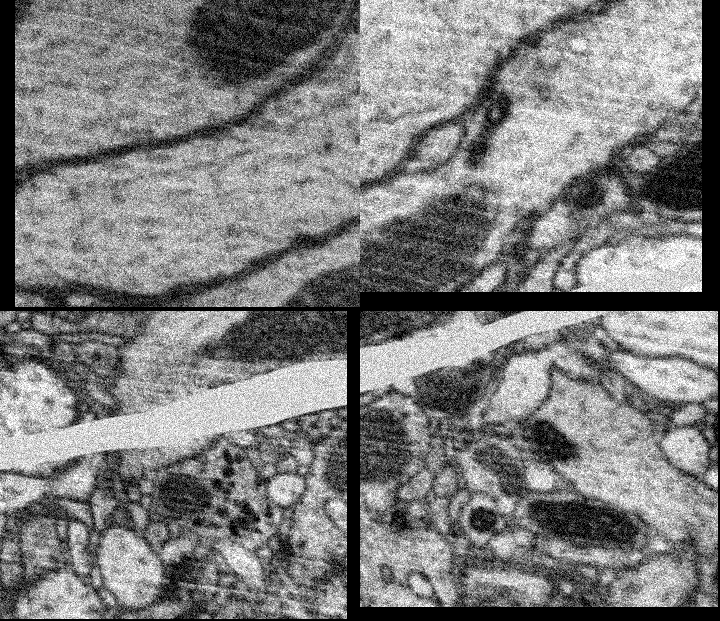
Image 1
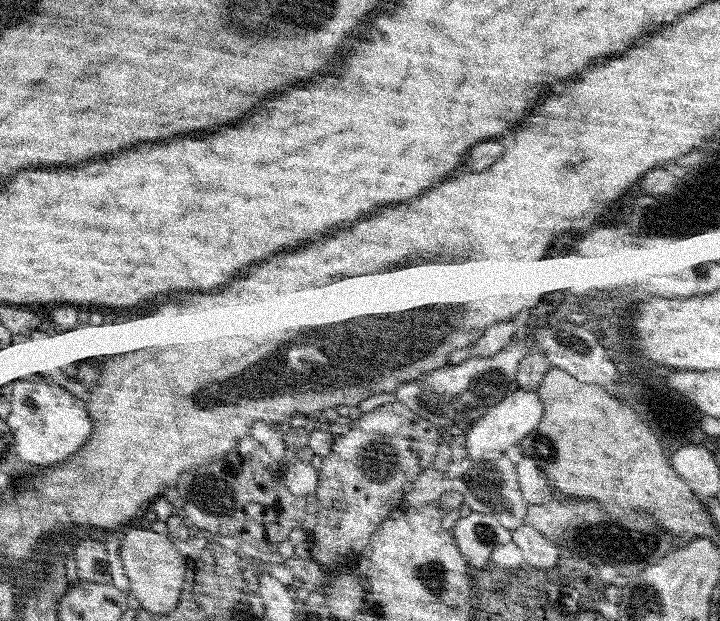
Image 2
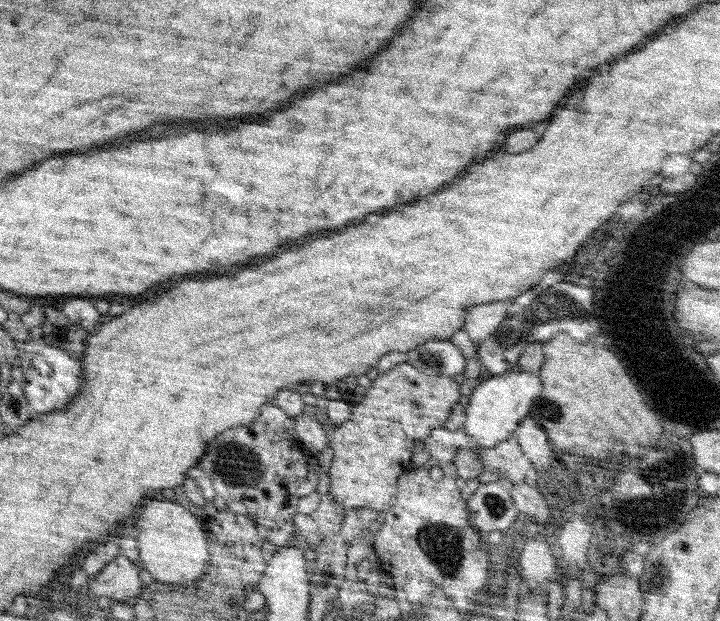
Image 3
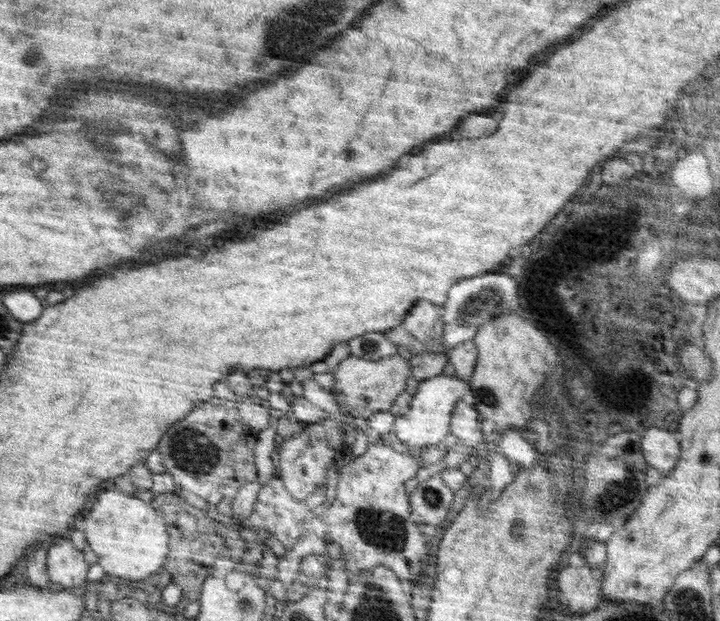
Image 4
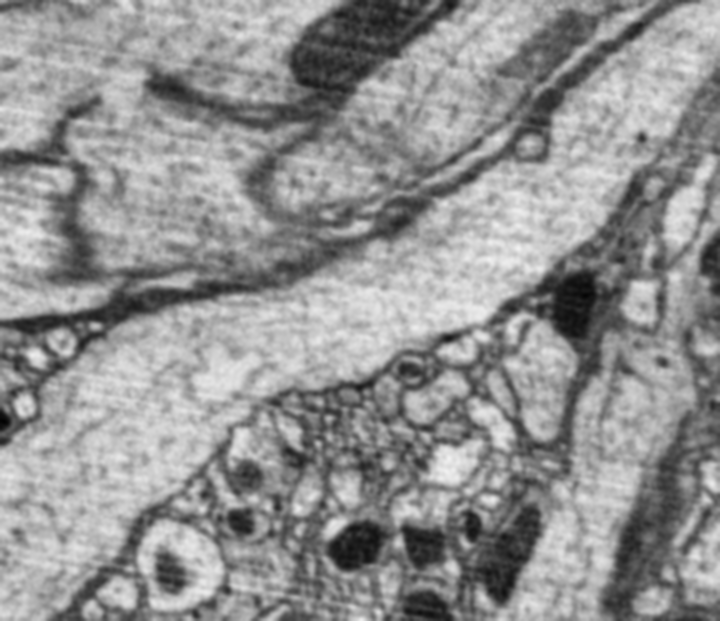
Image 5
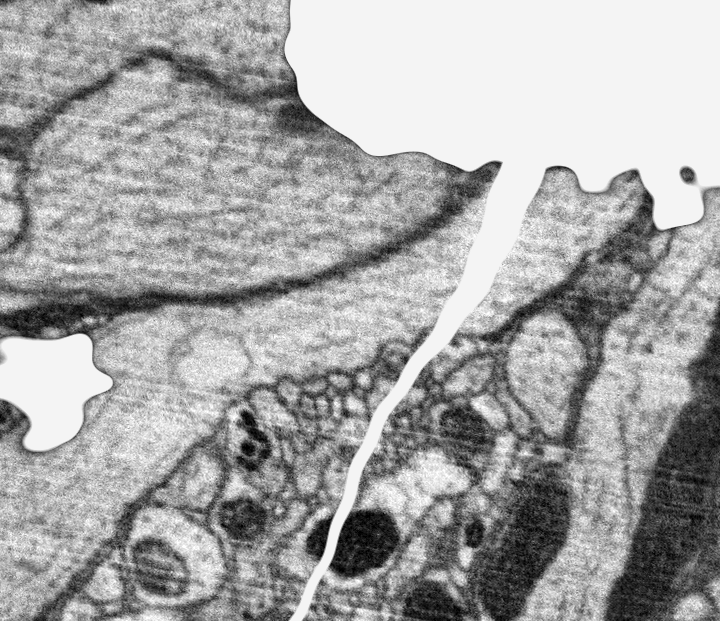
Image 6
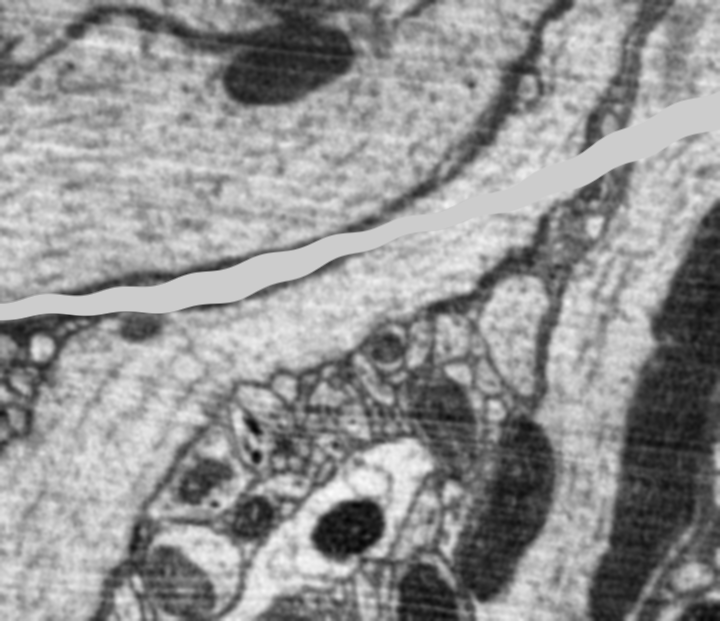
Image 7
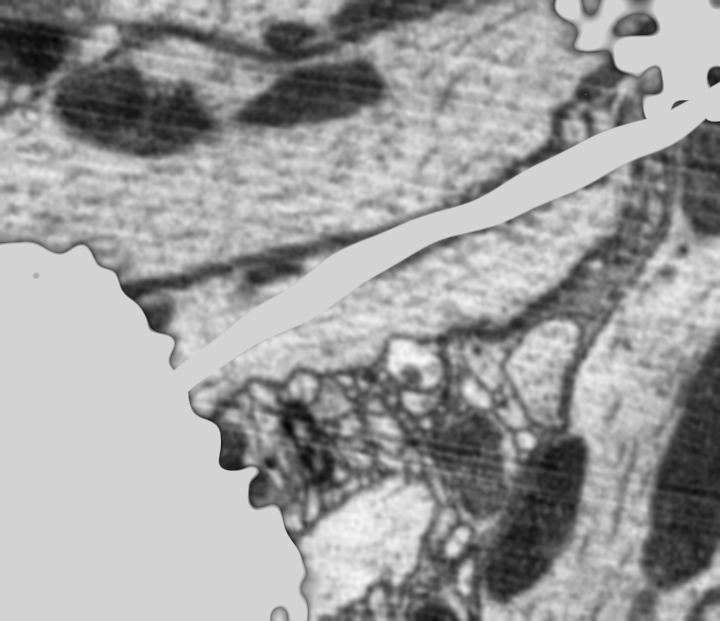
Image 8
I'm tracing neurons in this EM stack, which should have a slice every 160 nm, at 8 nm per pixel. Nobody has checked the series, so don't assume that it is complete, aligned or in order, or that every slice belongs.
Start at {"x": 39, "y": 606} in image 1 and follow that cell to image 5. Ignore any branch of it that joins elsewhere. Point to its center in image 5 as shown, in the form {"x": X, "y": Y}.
{"x": 121, "y": 593}

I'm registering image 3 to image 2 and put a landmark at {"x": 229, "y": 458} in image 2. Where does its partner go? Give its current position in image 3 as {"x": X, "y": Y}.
{"x": 239, "y": 426}

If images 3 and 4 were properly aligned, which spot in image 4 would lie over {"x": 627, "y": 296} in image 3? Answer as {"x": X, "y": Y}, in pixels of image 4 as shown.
{"x": 570, "y": 289}

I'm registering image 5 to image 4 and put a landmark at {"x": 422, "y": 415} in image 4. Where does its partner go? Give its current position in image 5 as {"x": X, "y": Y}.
{"x": 467, "y": 439}

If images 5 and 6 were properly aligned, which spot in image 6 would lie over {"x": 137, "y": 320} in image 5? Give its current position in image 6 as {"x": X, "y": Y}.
{"x": 130, "y": 317}

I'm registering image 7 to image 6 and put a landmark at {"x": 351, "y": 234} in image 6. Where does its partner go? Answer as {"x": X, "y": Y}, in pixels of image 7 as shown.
{"x": 331, "y": 204}

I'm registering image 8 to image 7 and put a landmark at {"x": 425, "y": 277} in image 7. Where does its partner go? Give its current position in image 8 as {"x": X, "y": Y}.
{"x": 457, "y": 315}

